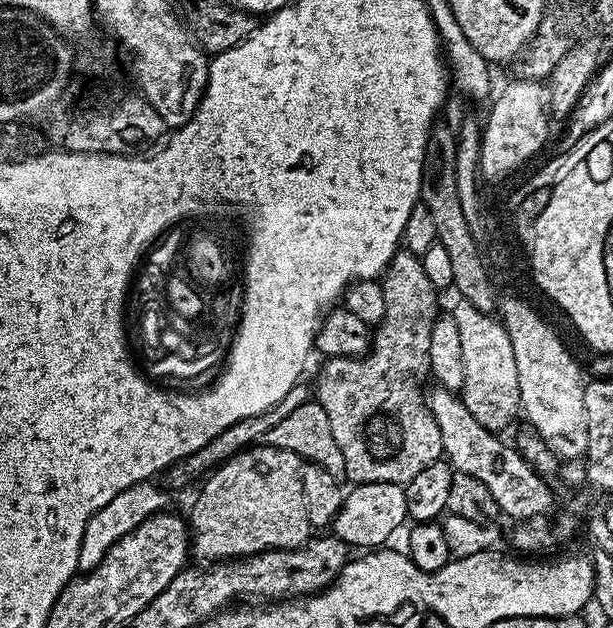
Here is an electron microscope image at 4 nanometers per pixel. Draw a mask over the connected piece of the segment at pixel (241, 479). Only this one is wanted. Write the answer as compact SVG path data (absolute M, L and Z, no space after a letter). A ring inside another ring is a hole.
M252 445L209 471L187 514L191 551L201 561L243 559L260 551L302 547L311 537L303 501L303 460L282 447Z

